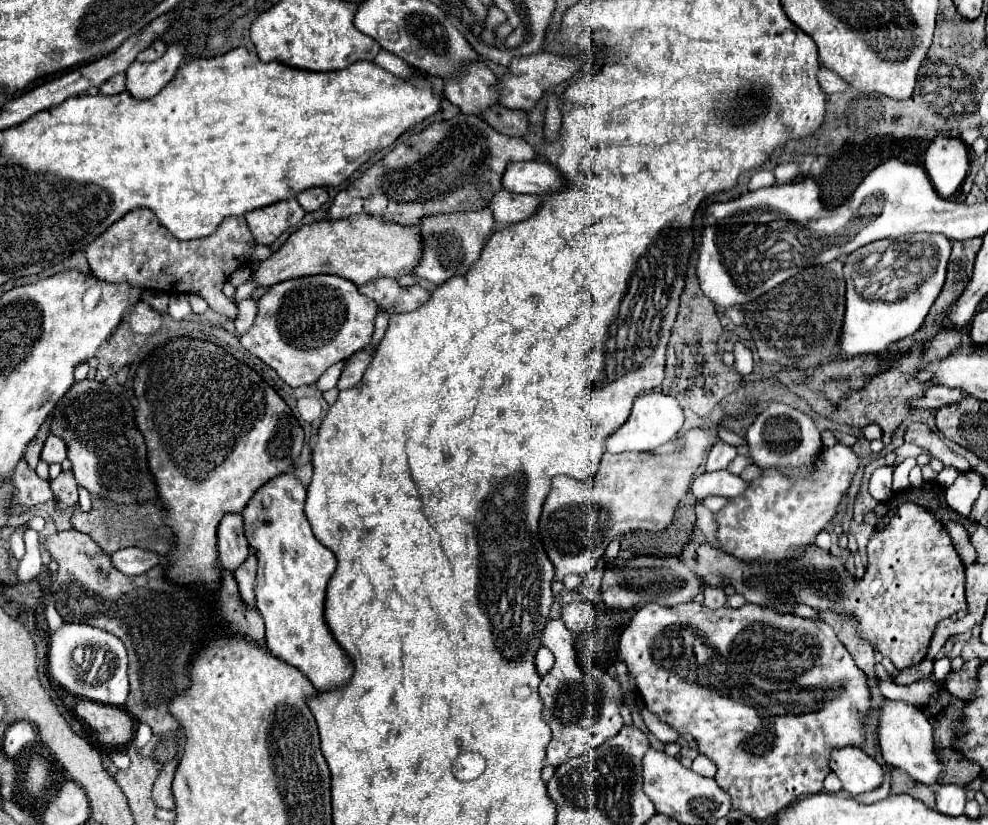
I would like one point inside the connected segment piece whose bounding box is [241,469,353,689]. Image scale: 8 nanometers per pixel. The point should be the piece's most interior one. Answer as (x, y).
(293, 568)

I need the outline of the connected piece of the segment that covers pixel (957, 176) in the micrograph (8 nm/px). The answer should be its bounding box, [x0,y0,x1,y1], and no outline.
[923,135,969,197]

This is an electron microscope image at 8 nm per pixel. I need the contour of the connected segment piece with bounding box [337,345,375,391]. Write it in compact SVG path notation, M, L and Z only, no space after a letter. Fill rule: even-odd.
M367 345L367 347L361 349L361 351L357 351L355 355L351 355L351 357L345 361L345 367L343 367L343 373L341 373L341 377L339 377L337 389L343 391L343 389L349 389L349 387L355 387L355 385L361 381L361 377L363 377L363 373L365 373L367 365L371 363L373 355L375 355L375 347L371 347L371 345Z

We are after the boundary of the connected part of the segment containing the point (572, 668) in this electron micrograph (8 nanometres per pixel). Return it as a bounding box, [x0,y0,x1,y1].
[539,617,623,767]

